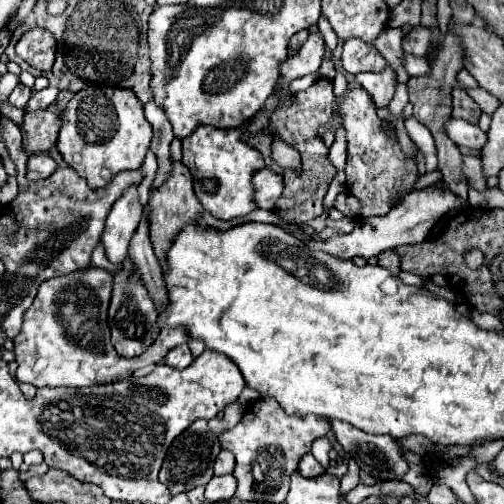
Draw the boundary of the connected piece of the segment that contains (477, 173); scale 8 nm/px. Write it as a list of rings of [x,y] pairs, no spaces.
[[[473,156],[463,158],[463,174],[465,174],[465,176],[471,180],[471,186],[473,186],[473,188],[477,188],[477,190],[487,188],[485,180],[483,180],[481,160],[479,160],[479,158],[473,158]]]

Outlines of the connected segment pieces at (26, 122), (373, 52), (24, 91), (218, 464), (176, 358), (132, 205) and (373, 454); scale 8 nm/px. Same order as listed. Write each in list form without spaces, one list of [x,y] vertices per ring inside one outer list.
[[[35,110],[23,116],[23,150],[27,154],[47,152],[59,136],[61,128],[61,114],[51,110]]]
[[[349,38],[345,42],[341,62],[343,62],[343,70],[349,74],[379,72],[385,66],[385,58],[377,52],[377,48],[359,38]]]
[[[19,82],[19,84],[15,86],[15,90],[11,92],[11,96],[9,96],[9,102],[11,102],[13,106],[17,106],[17,108],[25,108],[29,96],[31,96],[31,90]]]
[[[221,450],[217,460],[215,460],[215,474],[225,474],[225,472],[233,472],[235,468],[235,456],[229,450]]]
[[[181,344],[181,346],[175,346],[173,350],[169,350],[169,354],[165,356],[165,362],[167,366],[171,368],[179,368],[183,370],[185,366],[189,366],[193,362],[193,356],[191,356],[191,350],[187,344]]]
[[[131,186],[125,190],[123,198],[113,204],[105,220],[105,230],[101,234],[101,244],[111,264],[119,266],[127,258],[129,240],[135,234],[141,216],[143,216],[143,208],[137,200],[137,186]]]
[[[331,418],[329,424],[343,450],[353,458],[359,458],[359,468],[367,474],[381,474],[383,480],[393,480],[393,476],[407,472],[407,462],[391,436],[367,434],[347,422]]]

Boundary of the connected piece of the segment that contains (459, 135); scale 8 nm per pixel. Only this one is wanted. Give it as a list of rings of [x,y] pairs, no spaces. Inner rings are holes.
[[[451,118],[445,128],[447,128],[447,136],[457,146],[467,146],[471,150],[481,150],[485,146],[487,134],[477,124],[471,124],[471,122],[459,120],[459,118]]]

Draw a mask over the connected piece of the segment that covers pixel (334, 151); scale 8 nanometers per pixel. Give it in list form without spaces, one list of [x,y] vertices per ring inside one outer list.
[[[339,126],[337,130],[335,130],[335,142],[333,142],[333,146],[329,148],[329,160],[333,162],[333,166],[337,168],[337,170],[343,170],[345,168],[345,152],[347,150],[347,142],[345,142],[345,130],[343,130],[343,126]]]

